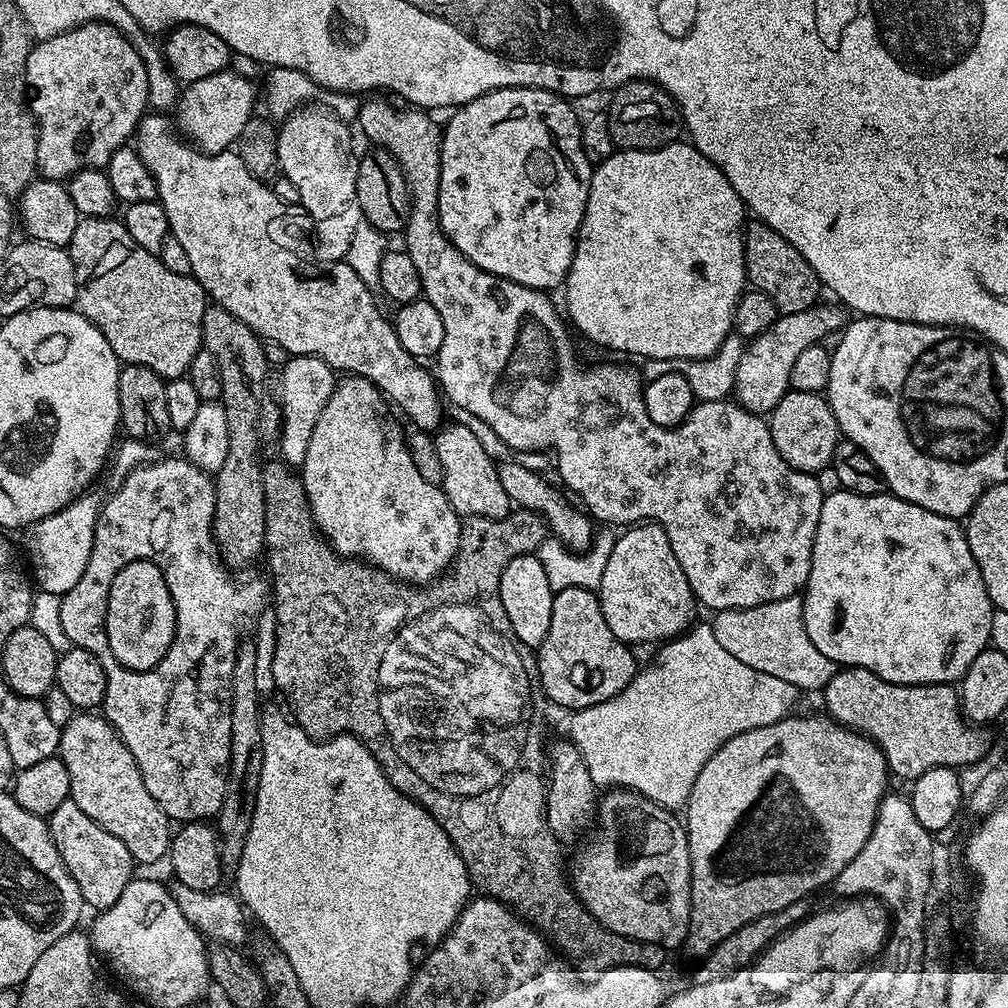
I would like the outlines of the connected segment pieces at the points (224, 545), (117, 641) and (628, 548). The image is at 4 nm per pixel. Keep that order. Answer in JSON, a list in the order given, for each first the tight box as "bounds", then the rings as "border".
[{"bounds":[202,303,282,570],"border":[[[209,303],[202,318],[202,348],[214,358],[218,364],[218,374],[222,382],[219,403],[226,410],[226,426],[230,430],[230,451],[226,453],[226,462],[222,462],[222,470],[214,473],[216,485],[216,501],[214,502],[214,522],[212,536],[216,539],[216,551],[221,560],[232,570],[244,570],[247,564],[261,559],[264,552],[264,519],[266,518],[266,504],[264,502],[264,464],[260,460],[260,451],[264,448],[264,440],[275,441],[280,435],[280,421],[282,413],[280,405],[275,399],[268,397],[268,360],[264,357],[265,345],[261,337],[246,326],[230,310],[220,308]]]},{"bounds":[104,560,176,672],"border":[[[135,560],[122,566],[122,570],[114,574],[114,582],[110,582],[108,587],[104,633],[108,639],[107,648],[124,668],[135,672],[149,672],[154,666],[158,666],[158,662],[170,650],[176,633],[176,607],[164,581],[164,570],[160,565],[149,560]]]},{"bounds":[598,522,697,646],"border":[[[651,522],[625,527],[617,535],[614,550],[610,550],[610,559],[606,561],[606,570],[603,571],[598,595],[602,614],[606,618],[606,626],[614,630],[614,638],[629,646],[652,644],[655,640],[670,641],[673,637],[679,637],[688,631],[697,619],[696,595],[690,590],[690,582],[686,582],[686,574],[682,574],[682,566],[678,566],[678,558],[674,558],[674,550],[670,550],[666,530]]]}]

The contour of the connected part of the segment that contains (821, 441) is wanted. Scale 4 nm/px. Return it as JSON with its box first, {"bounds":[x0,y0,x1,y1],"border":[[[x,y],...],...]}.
{"bounds":[767,392,842,474],"border":[[[793,392],[780,399],[767,417],[768,429],[778,446],[778,454],[794,470],[817,474],[824,467],[831,465],[834,450],[842,439],[840,427],[830,410],[827,399],[819,392]]]}

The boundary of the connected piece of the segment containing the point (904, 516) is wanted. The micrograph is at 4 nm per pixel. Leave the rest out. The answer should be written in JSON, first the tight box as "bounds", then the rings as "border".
{"bounds":[802,491,993,684],"border":[[[839,491],[824,497],[822,514],[818,518],[818,530],[814,534],[812,547],[812,565],[808,575],[808,583],[802,592],[804,601],[804,625],[806,634],[810,634],[810,642],[826,654],[837,666],[865,668],[878,678],[895,684],[952,684],[966,674],[970,662],[978,658],[978,654],[989,647],[992,635],[990,622],[993,607],[990,594],[982,582],[982,574],[978,570],[978,562],[974,562],[974,554],[970,554],[968,538],[963,527],[960,528],[955,519],[942,514],[934,514],[922,506],[914,506],[914,502],[906,502],[891,494],[863,496],[853,492]]]}

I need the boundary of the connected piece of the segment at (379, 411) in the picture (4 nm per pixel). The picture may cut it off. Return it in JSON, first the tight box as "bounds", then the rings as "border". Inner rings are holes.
{"bounds":[302,374,462,586],"border":[[[348,374],[337,383],[336,389],[330,394],[330,398],[314,426],[314,434],[310,438],[310,446],[306,450],[306,458],[302,465],[304,493],[308,499],[308,508],[312,511],[312,521],[316,523],[320,535],[327,540],[328,547],[333,548],[340,557],[363,560],[371,564],[372,567],[379,568],[381,572],[386,573],[393,580],[423,586],[443,576],[451,568],[452,561],[455,560],[456,551],[460,545],[462,517],[459,512],[454,510],[454,506],[450,506],[444,489],[439,483],[418,474],[418,466],[414,466],[414,458],[410,454],[406,443],[405,429],[400,429],[399,422],[388,413],[388,408],[390,409],[390,404],[384,393],[375,384],[364,380],[360,376]]]}

